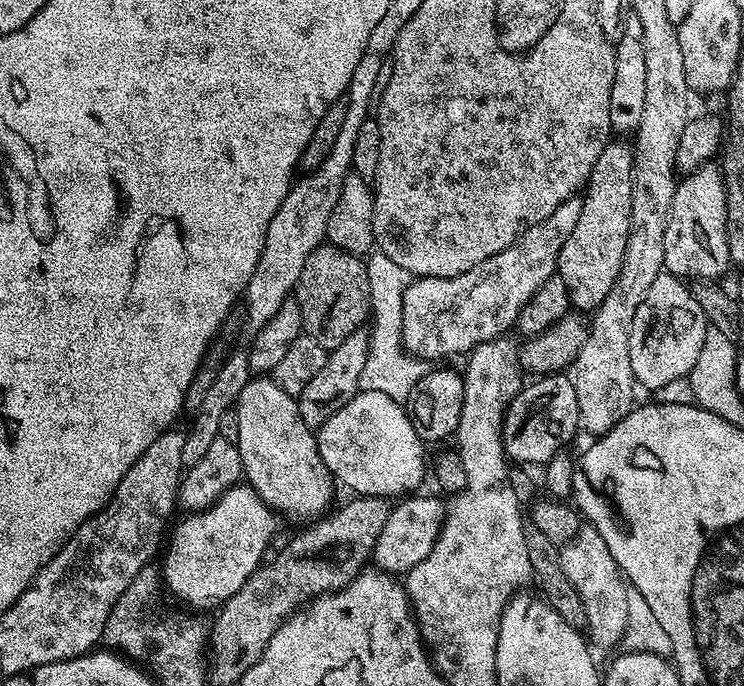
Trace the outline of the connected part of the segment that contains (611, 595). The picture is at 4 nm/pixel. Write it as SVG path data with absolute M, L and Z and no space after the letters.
M585 523L572 537L571 541L560 548L562 570L566 570L566 578L574 582L574 590L582 598L586 606L586 632L593 645L601 644L604 648L612 648L624 636L628 628L628 592L626 577L610 554L606 542L596 532L596 527Z

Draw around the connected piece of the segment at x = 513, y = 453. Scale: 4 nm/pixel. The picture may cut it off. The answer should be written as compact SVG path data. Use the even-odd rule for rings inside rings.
M553 373L545 377L541 377L531 381L532 384L527 387L525 385L513 397L513 400L508 406L504 415L504 451L511 461L524 462L526 464L547 465L548 460L555 454L561 451L576 434L579 433L580 411L578 410L577 392L575 381L566 374ZM516 420L522 420L522 430L520 434L516 434Z

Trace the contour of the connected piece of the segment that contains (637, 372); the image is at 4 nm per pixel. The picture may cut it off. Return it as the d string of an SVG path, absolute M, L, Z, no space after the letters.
M667 270L660 272L658 278L654 278L654 286L650 286L650 294L642 298L638 314L634 314L634 326L630 330L630 370L634 370L634 378L641 389L655 390L674 379L687 377L702 350L709 323L701 306L695 301L693 289L684 284L687 283L681 277L673 276Z

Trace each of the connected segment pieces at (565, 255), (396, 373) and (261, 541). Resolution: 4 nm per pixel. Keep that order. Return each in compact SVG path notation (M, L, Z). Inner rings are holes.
M609 142L594 162L594 170L582 192L582 214L570 238L558 254L556 271L566 282L566 290L572 299L571 307L580 314L592 314L610 294L618 274L622 270L622 258L626 254L626 242L630 234L632 217L632 157L633 149L624 142Z
M376 250L367 257L368 288L372 292L370 301L371 311L376 316L376 326L370 330L370 343L368 346L368 361L362 369L360 387L366 391L377 391L389 395L399 402L407 401L412 395L414 386L424 376L425 361L408 351L400 335L402 334L402 298L408 289L410 277L406 270L402 270Z
M241 482L229 492L223 492L208 508L193 511L177 526L176 533L172 536L172 545L164 556L163 587L167 591L169 588L178 599L185 600L192 608L223 605L261 567L265 559L264 551L276 532L276 519L277 513L247 483Z

